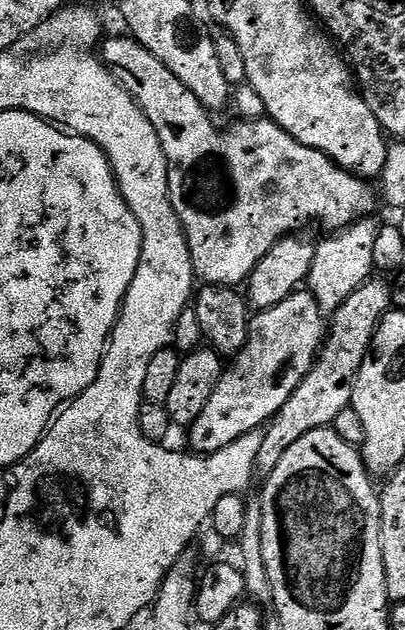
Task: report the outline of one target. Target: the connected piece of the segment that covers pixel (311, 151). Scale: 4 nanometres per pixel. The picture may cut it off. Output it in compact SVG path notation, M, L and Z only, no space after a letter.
M129 36L109 38L107 37L100 46L102 63L108 67L111 76L126 89L127 94L132 95L134 102L144 112L144 116L148 116L152 128L156 128L160 148L164 148L164 156L168 164L168 192L172 200L172 208L176 212L176 216L180 216L180 224L186 233L188 248L194 265L195 279L201 280L208 286L241 287L250 281L250 274L256 268L256 264L260 264L260 260L264 260L264 256L268 256L268 252L272 252L272 248L282 238L297 235L302 232L305 226L310 226L313 222L319 222L324 229L330 230L326 232L342 232L359 220L373 215L374 192L376 196L376 190L375 187L374 190L370 187L373 185L367 179L357 178L354 174L343 170L331 158L324 156L324 152L316 152L316 148L308 148L304 144L300 144L300 140L292 140L292 136L288 136L288 132L284 132L284 128L280 128L267 117L238 120L235 126L230 126L227 130L221 130L210 119L213 118L211 111L207 110L204 104L200 104L200 100L196 100L196 96L192 96L192 92L188 88L184 88L184 84L180 84L180 80L176 80L176 76L172 76L172 72L168 72L168 68L164 68L164 64L156 56L152 56L152 52L148 52L148 48L144 48L136 39Z

